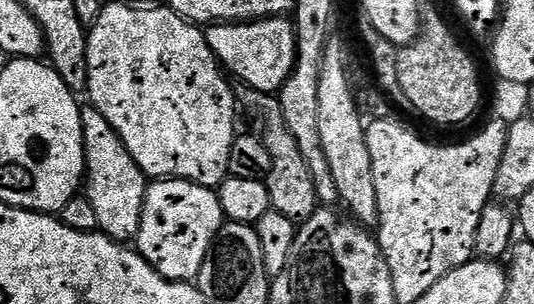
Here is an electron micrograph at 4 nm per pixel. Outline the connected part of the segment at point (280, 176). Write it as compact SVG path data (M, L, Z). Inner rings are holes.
M243 87L240 92L240 100L247 104L250 108L258 111L258 120L262 123L260 135L264 146L268 146L268 154L272 158L272 170L264 181L268 190L268 198L270 199L270 207L273 211L284 214L284 218L301 222L308 219L313 212L318 211L320 205L318 203L318 195L316 194L316 186L312 178L312 170L308 170L308 162L304 162L304 154L300 154L300 145L296 143L296 137L292 135L292 130L288 130L288 122L284 122L284 110L280 110L280 102L277 95L268 92L258 92L254 88Z

